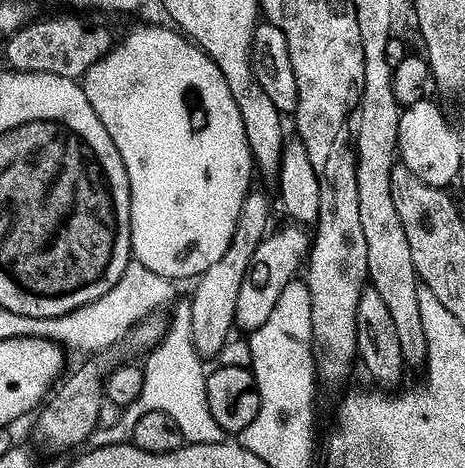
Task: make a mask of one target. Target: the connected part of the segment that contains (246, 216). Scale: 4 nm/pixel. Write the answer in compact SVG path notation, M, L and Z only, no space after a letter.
M258 187L247 191L247 198L237 219L237 227L233 239L229 239L229 247L225 247L225 255L213 263L194 282L195 291L191 293L192 342L203 359L217 354L227 341L229 329L234 328L235 301L241 288L241 279L245 279L245 271L249 271L249 259L253 259L253 251L262 243L269 232L271 221L271 201Z

